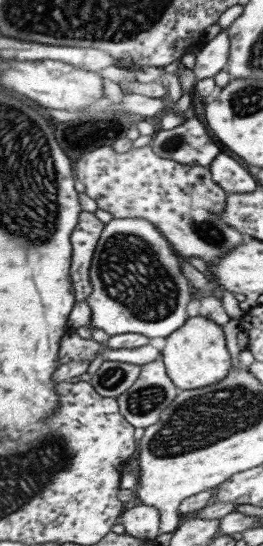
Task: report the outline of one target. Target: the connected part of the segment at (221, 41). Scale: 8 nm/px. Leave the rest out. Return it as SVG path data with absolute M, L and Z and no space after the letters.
M224 30L220 31L212 40L206 42L200 50L195 52L195 63L192 68L194 80L212 78L223 70L228 61L229 41Z

